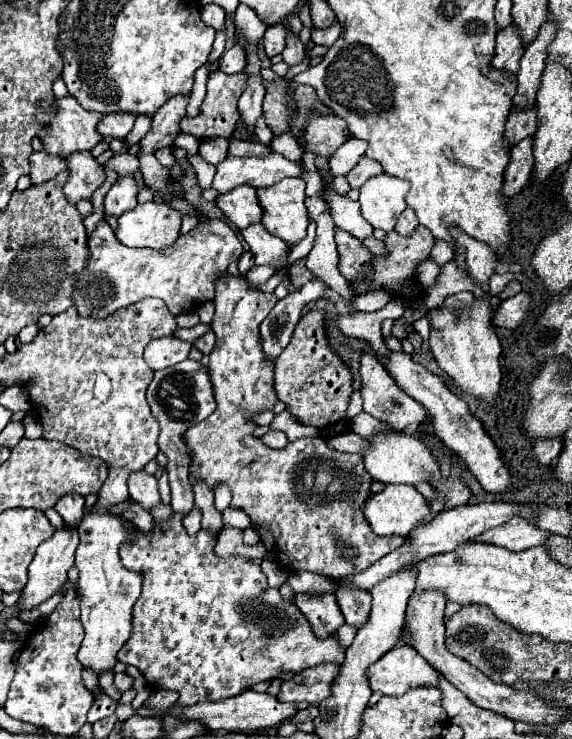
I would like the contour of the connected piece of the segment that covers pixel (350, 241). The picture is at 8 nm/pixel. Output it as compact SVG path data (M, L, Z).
M336 231L336 247L340 255L338 269L348 285L368 283L372 279L372 261L374 255L352 235L344 231Z

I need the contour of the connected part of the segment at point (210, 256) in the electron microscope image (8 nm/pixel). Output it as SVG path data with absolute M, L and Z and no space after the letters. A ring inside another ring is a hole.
M208 219L202 225L194 227L188 235L180 237L172 247L166 249L132 249L124 247L112 227L106 221L100 221L94 229L94 233L88 235L88 265L84 267L84 273L80 273L80 281L76 281L76 289L72 293L72 307L82 317L92 319L104 319L116 313L116 309L126 309L144 297L158 297L166 303L168 311L172 315L180 315L182 311L188 311L190 305L202 305L204 301L210 301L214 297L214 281L226 273L228 263L236 261L242 255L242 245L236 237L236 233L218 219Z

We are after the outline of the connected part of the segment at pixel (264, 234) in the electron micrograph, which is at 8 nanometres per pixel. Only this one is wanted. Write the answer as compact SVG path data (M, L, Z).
M262 223L248 225L248 229L242 229L240 233L242 233L244 241L248 243L250 253L254 255L254 263L256 265L274 263L276 271L284 269L286 257L288 257L288 249L286 249L286 243L280 241L280 237L268 233Z

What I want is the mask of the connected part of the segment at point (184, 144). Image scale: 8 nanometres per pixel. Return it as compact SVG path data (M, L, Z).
M180 133L176 139L174 139L174 147L182 147L182 149L186 149L186 153L188 153L188 157L192 157L192 155L196 155L198 153L198 147L200 147L200 141L196 139L196 137L192 137L192 135L186 135L186 133Z

